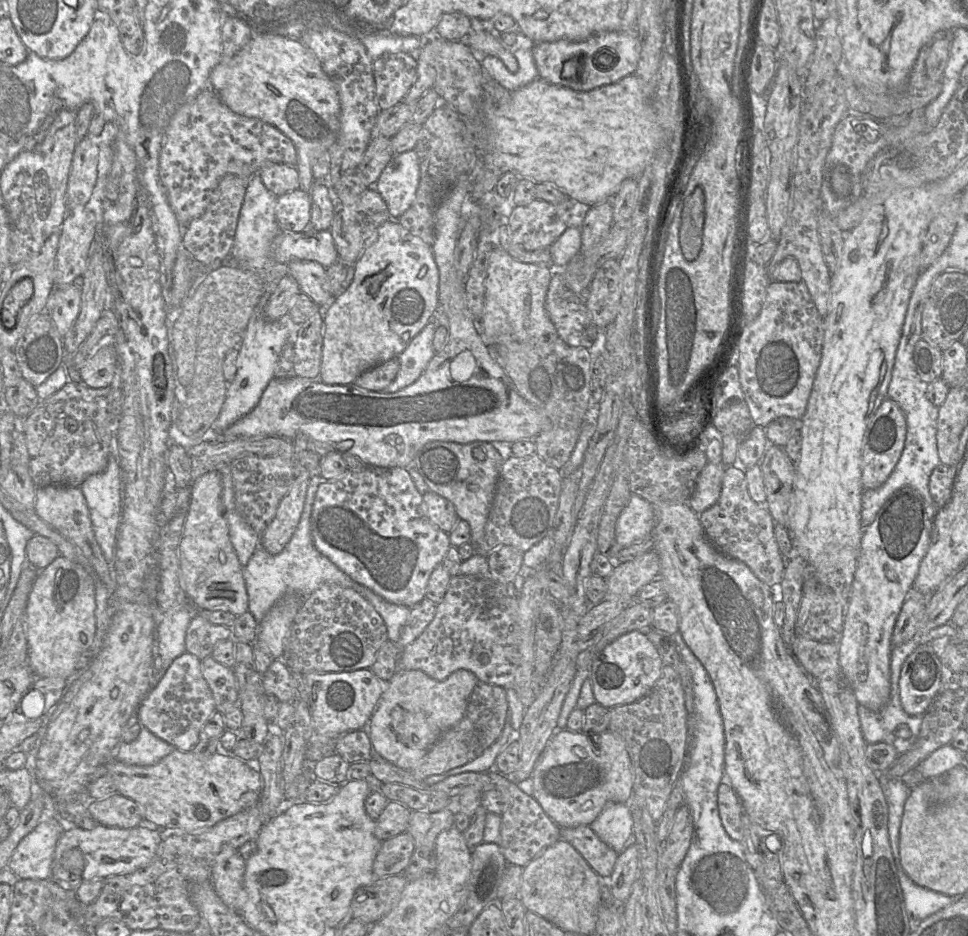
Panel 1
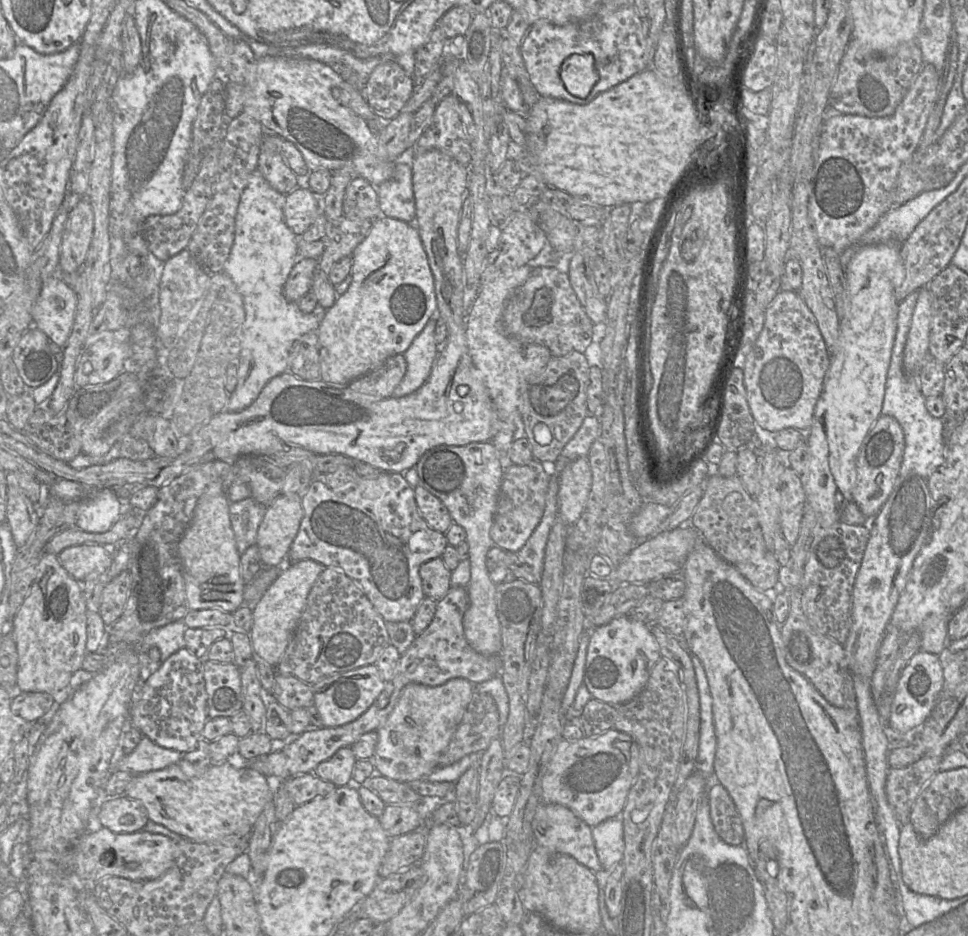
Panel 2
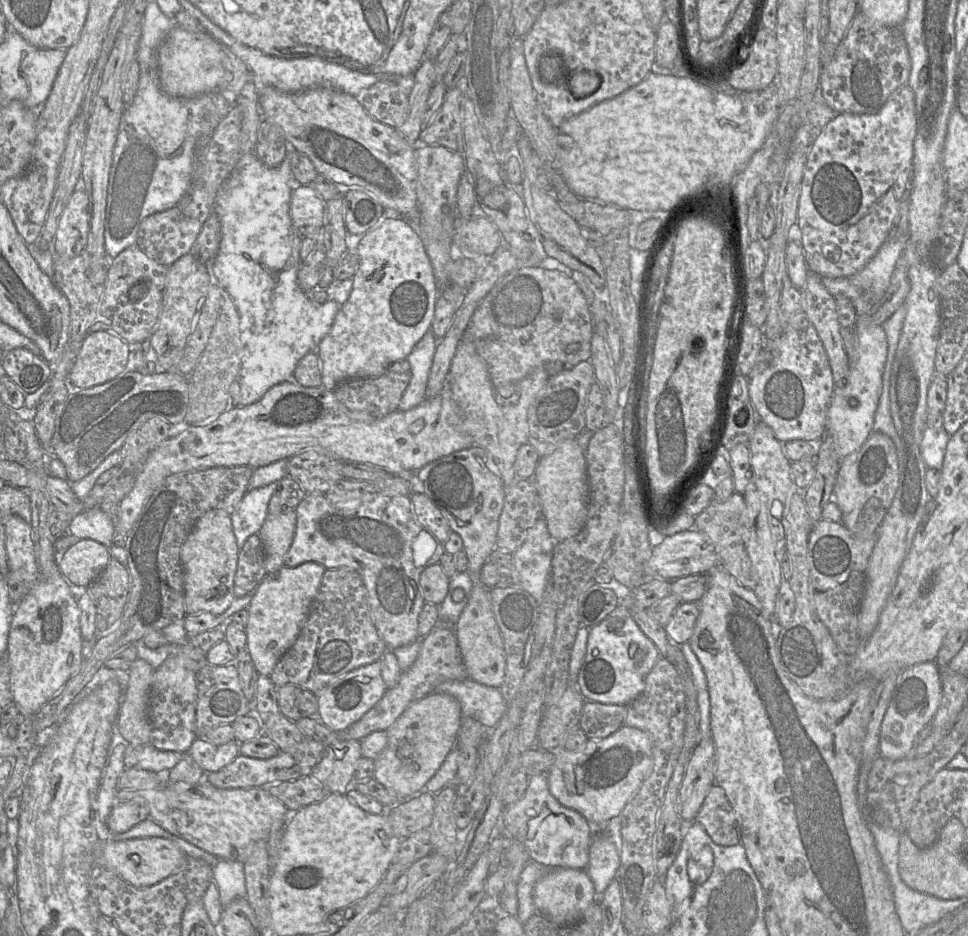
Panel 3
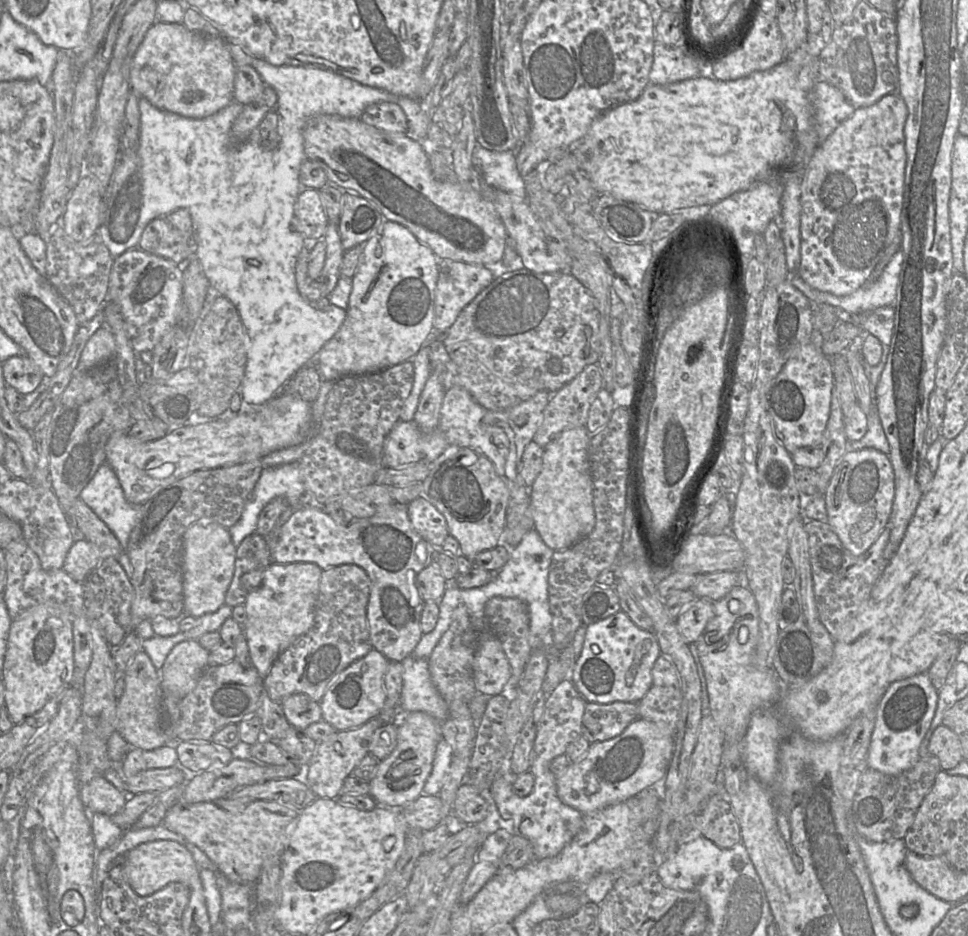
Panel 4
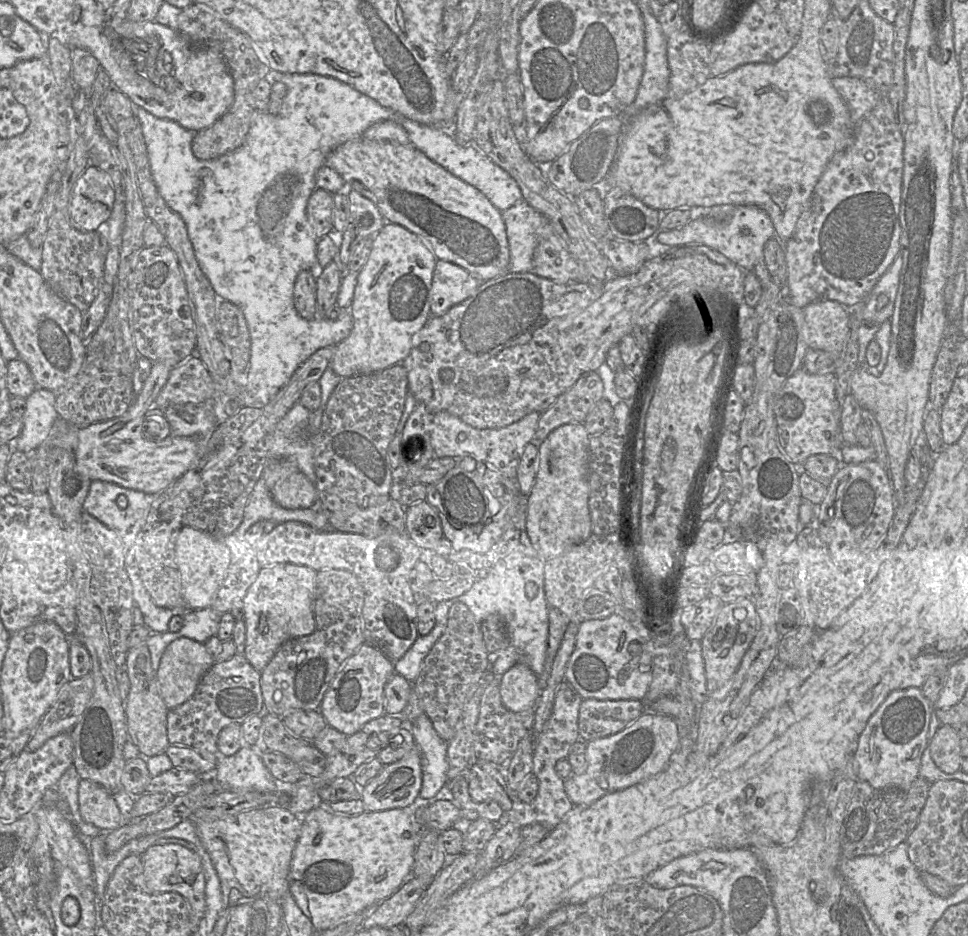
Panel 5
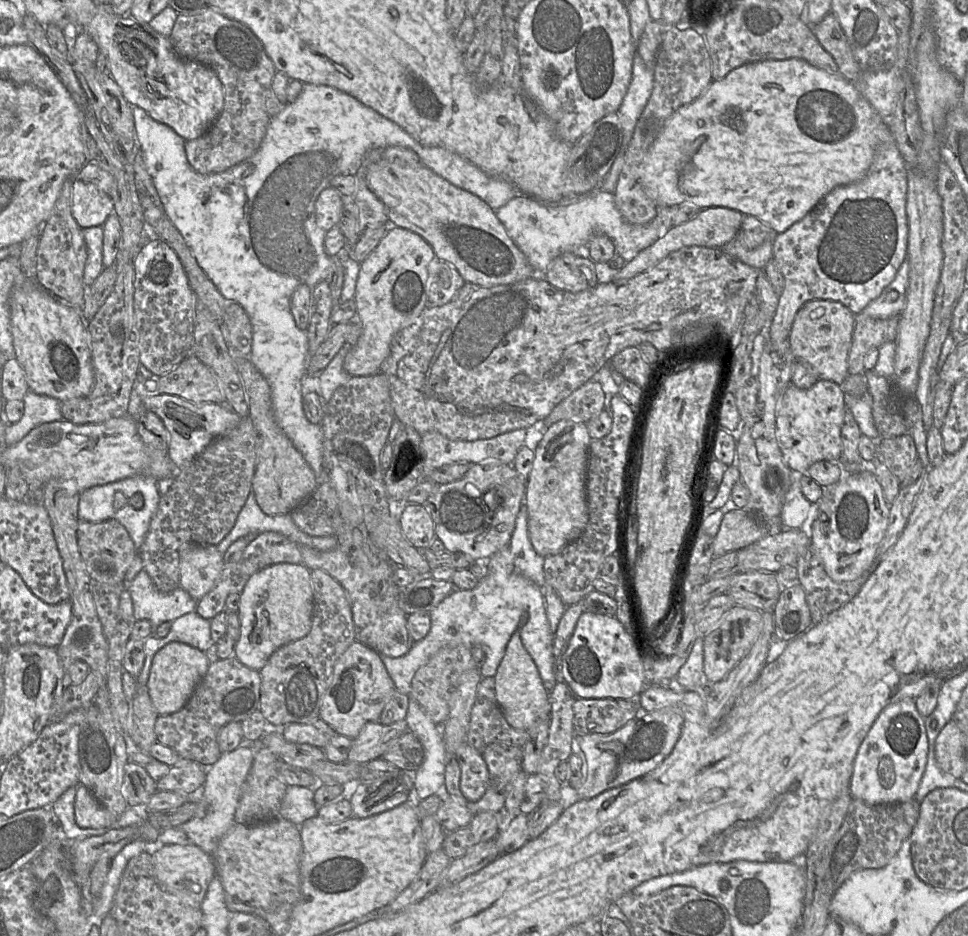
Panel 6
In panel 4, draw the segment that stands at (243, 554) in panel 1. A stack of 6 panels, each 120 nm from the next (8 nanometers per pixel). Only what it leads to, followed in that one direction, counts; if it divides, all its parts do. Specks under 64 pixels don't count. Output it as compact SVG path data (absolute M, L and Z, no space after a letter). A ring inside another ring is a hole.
M298 461L262 469L241 517L229 528L234 546L238 547L246 536L256 531L259 514L271 500L282 497L289 507L297 509L308 506L305 492Z

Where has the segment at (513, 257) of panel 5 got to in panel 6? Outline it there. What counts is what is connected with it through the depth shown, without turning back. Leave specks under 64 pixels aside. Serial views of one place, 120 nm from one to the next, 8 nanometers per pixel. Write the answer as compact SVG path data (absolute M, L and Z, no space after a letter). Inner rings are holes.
M601 189L557 204L543 203L517 194L496 210L495 214L531 267L542 276L553 259L574 248L585 248L595 233L608 236L615 246L615 252L626 261L632 260L659 238L658 230L652 222L646 225L628 223L616 208L614 194Z

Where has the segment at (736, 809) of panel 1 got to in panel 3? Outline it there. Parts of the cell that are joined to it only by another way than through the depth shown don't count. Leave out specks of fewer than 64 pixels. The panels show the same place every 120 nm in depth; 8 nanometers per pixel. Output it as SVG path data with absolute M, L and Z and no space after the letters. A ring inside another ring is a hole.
M715 783L697 813L695 820L705 829L711 839L721 846L740 843L740 827L725 791Z

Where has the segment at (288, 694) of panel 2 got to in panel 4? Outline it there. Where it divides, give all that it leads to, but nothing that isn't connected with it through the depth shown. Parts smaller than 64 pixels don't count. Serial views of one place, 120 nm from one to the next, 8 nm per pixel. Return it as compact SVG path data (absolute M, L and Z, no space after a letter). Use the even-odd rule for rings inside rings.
M303 693L287 696L282 700L281 707L289 724L299 731L322 720L320 703Z

